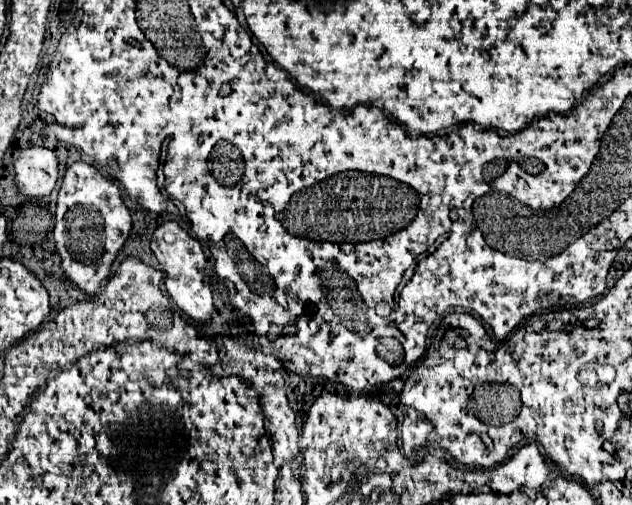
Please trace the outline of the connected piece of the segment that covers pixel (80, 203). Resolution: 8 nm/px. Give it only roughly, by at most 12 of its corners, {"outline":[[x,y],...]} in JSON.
{"outline":[[67,168],[55,212],[65,276],[95,294],[131,234],[119,186]]}

